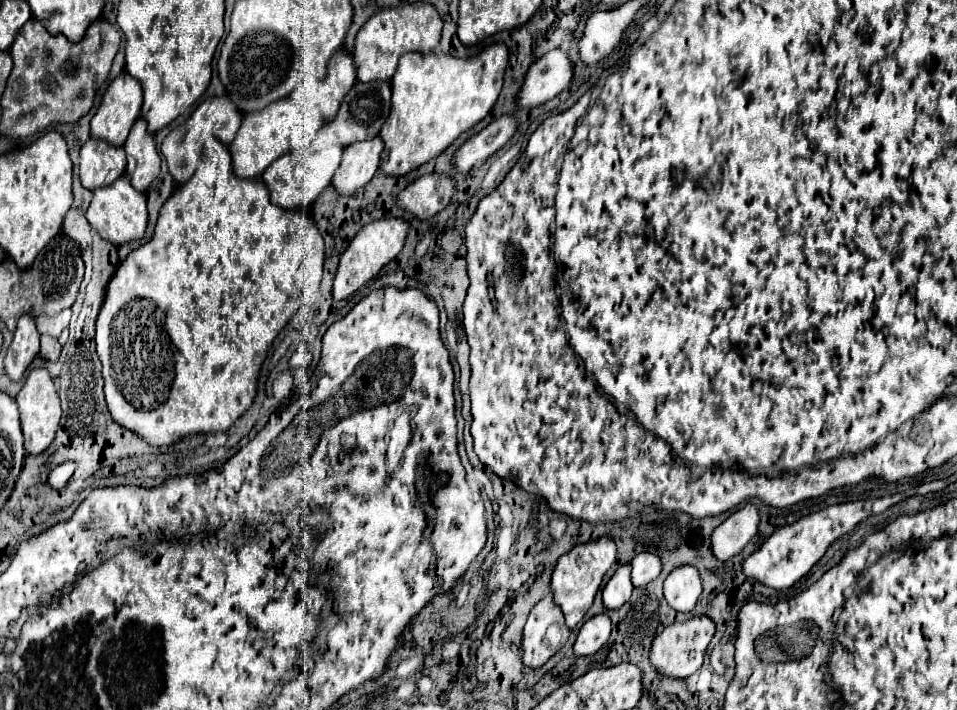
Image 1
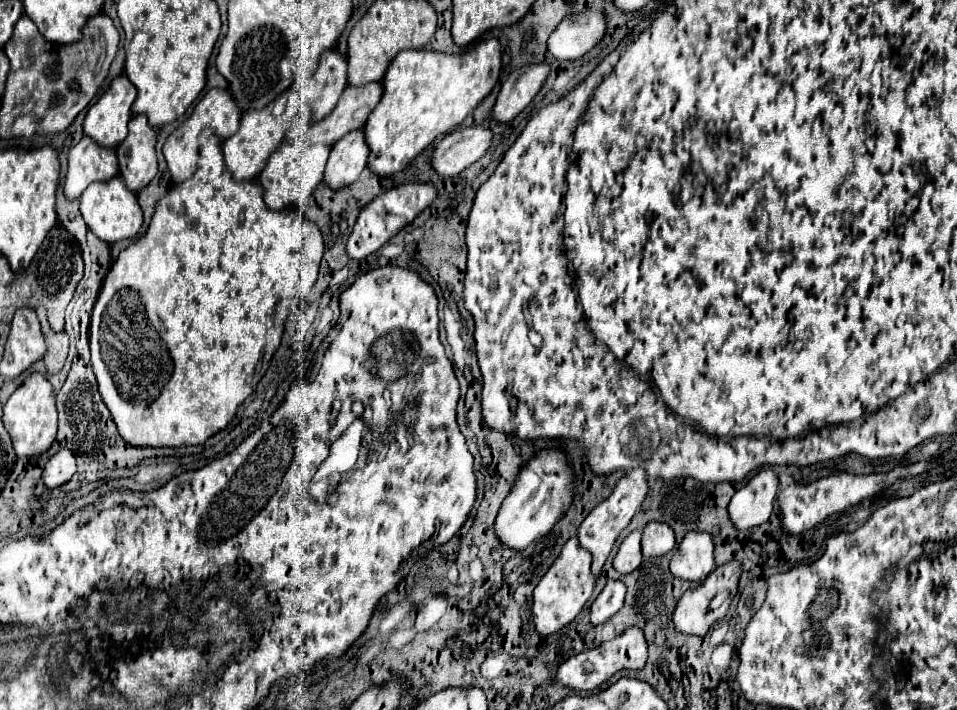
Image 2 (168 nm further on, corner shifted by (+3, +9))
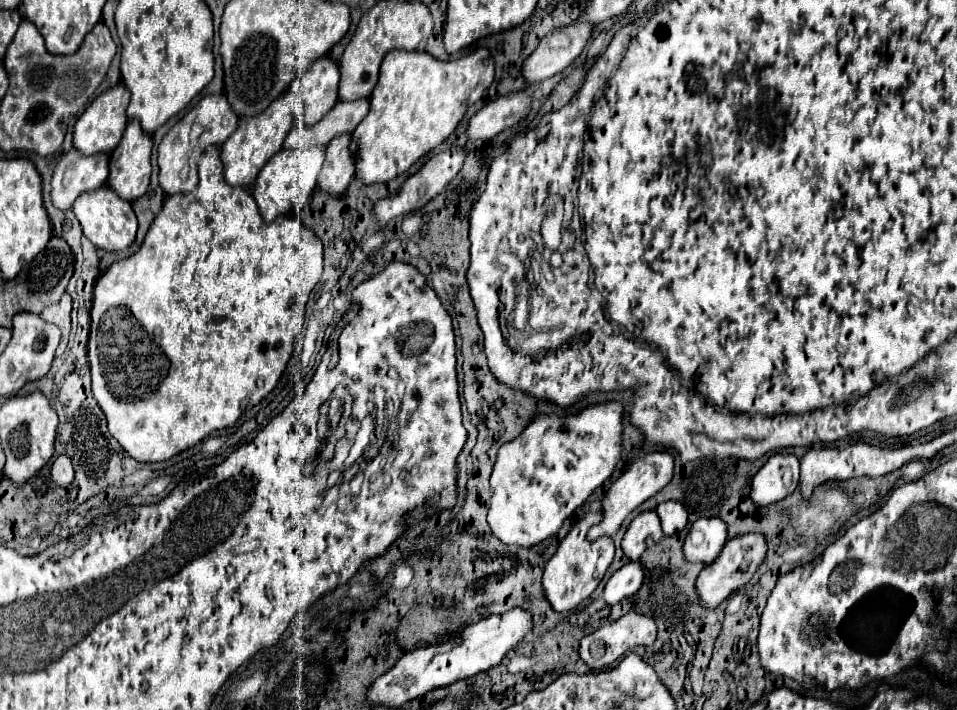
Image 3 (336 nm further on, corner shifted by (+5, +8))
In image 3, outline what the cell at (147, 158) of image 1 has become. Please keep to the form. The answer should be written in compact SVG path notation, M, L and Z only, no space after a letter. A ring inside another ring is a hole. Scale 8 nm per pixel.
M130 120L124 132L122 142L116 146L116 150L110 154L110 176L108 176L108 186L124 200L132 202L146 194L148 184L150 184L150 174L152 174L152 138L146 134L140 126L140 122Z

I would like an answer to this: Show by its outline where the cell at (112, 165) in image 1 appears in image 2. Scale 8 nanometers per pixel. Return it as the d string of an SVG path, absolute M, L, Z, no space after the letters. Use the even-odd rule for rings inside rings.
M82 137L68 153L68 169L64 179L66 199L78 199L94 181L108 181L118 175L116 151L100 147L90 137Z

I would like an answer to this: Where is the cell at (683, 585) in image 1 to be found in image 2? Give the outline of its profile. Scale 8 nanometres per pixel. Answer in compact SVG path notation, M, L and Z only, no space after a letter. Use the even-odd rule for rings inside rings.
M690 531L682 539L678 551L670 559L670 571L674 577L704 581L714 569L714 541L710 533Z

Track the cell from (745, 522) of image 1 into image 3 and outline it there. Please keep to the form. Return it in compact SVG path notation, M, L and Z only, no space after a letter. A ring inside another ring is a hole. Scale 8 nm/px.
M774 454L756 472L750 482L750 500L754 506L766 508L790 496L798 484L798 458L792 454Z

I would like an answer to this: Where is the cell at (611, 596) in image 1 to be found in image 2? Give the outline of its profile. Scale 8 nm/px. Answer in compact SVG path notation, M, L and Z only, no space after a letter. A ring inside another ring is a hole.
M634 531L634 533L630 533L622 541L622 545L620 545L618 553L616 553L616 559L614 559L614 569L618 573L626 575L626 573L634 571L642 563L642 545L640 545L640 539L642 539L642 533Z

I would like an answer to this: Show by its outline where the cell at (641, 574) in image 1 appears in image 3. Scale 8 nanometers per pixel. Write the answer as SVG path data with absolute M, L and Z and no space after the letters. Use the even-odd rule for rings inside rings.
M662 502L656 508L656 514L660 518L660 526L662 526L664 536L678 534L688 524L688 512L684 506L680 506L680 502Z

